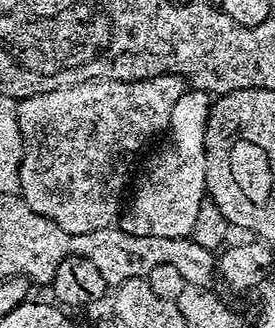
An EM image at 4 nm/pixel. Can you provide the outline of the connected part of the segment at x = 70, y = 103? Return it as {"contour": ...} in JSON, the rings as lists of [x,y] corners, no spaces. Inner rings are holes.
{"contour":[[[158,75],[157,77],[138,79],[137,81],[129,81],[128,83],[125,81],[113,81],[112,79],[93,79],[89,83],[69,85],[61,89],[53,89],[49,93],[41,93],[28,99],[18,100],[19,132],[23,138],[23,156],[19,162],[18,194],[29,205],[29,209],[33,209],[33,213],[41,213],[41,217],[49,217],[49,221],[61,225],[61,229],[65,229],[69,233],[93,233],[102,227],[112,226],[121,211],[119,198],[122,195],[124,198],[125,188],[129,183],[129,175],[127,179],[127,158],[134,151],[141,150],[158,131],[160,134],[166,128],[168,120],[171,119],[173,105],[181,98],[184,90],[184,80],[180,79],[178,75]]]}

